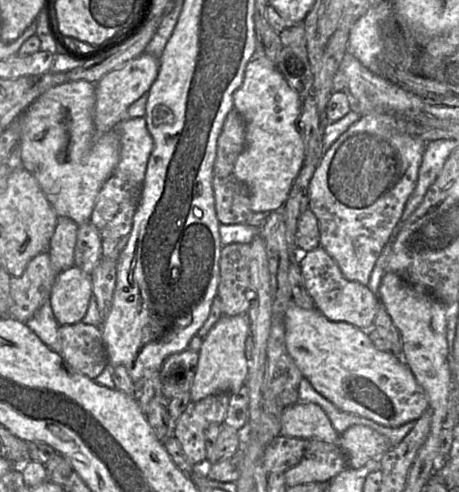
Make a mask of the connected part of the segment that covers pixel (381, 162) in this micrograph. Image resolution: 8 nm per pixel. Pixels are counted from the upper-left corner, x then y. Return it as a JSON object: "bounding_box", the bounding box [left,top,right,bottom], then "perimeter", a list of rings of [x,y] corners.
{"bounding_box":[308,113,425,286],"perimeter":[[[371,113],[371,114],[367,114],[367,115],[363,115],[359,118],[359,120],[357,120],[354,124],[352,124],[331,146],[329,149],[327,149],[319,163],[317,164],[314,172],[313,172],[313,175],[312,175],[312,178],[310,180],[310,183],[309,183],[309,202],[308,202],[308,208],[309,210],[311,210],[317,220],[318,220],[318,224],[319,224],[319,233],[320,233],[320,246],[335,260],[335,262],[337,263],[340,271],[342,272],[343,276],[350,280],[350,281],[355,281],[355,282],[358,282],[360,284],[363,284],[365,286],[367,286],[368,282],[369,282],[369,278],[370,278],[370,275],[371,275],[371,272],[375,266],[375,263],[378,259],[378,257],[380,256],[380,253],[382,252],[383,248],[385,247],[387,241],[389,240],[391,234],[392,234],[392,231],[393,229],[395,228],[395,226],[397,225],[397,223],[399,222],[400,220],[400,217],[401,217],[401,214],[405,208],[405,204],[407,202],[407,200],[409,199],[410,195],[412,194],[414,188],[415,188],[415,185],[416,185],[416,180],[417,180],[417,176],[418,176],[418,171],[419,171],[419,167],[420,167],[420,164],[421,164],[421,161],[422,161],[422,158],[423,158],[423,155],[424,155],[424,150],[425,150],[425,142],[422,141],[421,139],[417,138],[417,137],[414,137],[414,136],[411,136],[409,134],[406,134],[404,132],[402,132],[399,127],[398,127],[398,120],[399,119],[407,119],[407,118],[399,118],[399,117],[396,117],[394,115],[392,115],[391,113]]]}

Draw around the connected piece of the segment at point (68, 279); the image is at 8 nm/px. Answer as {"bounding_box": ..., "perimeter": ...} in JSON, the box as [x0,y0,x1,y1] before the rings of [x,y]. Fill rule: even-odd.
{"bounding_box":[49,264,92,325],"perimeter":[[[74,264],[58,274],[51,289],[49,304],[59,325],[80,322],[92,295],[91,276]]]}

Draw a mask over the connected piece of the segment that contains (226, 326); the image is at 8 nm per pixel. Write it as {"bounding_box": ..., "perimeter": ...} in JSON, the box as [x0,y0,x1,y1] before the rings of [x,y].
{"bounding_box":[188,314,250,402],"perimeter":[[[246,314],[224,316],[214,324],[204,337],[199,349],[199,359],[194,380],[188,390],[191,402],[200,401],[220,392],[236,393],[245,384],[248,374],[248,359],[245,342],[250,335]]]}

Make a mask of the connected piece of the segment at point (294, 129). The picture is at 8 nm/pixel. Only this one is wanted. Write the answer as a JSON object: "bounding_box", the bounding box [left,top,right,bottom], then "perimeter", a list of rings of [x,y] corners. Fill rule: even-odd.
{"bounding_box":[233,57,304,213],"perimeter":[[[253,57],[246,66],[242,84],[233,94],[233,107],[246,125],[246,145],[235,161],[234,174],[249,190],[253,213],[278,210],[304,160],[301,99],[287,86],[271,61]]]}

